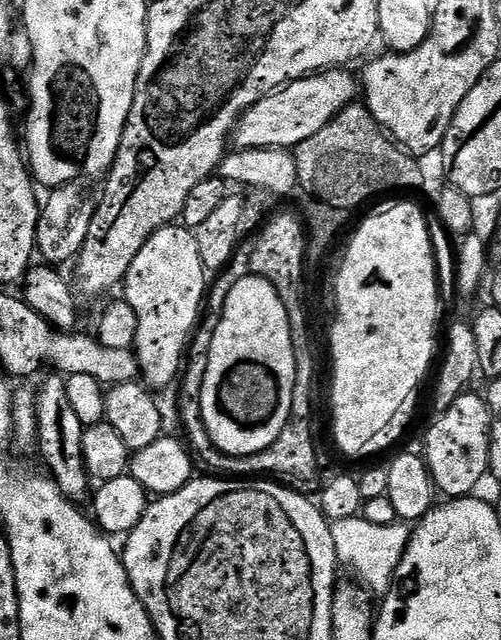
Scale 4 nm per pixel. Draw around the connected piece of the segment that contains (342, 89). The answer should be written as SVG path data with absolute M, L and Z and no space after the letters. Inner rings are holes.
M331 69L307 75L295 83L265 95L244 112L232 132L232 143L239 151L258 148L293 149L299 147L312 133L320 133L328 121L335 119L356 99L356 79L346 69Z

